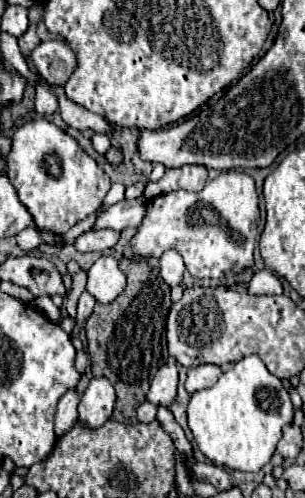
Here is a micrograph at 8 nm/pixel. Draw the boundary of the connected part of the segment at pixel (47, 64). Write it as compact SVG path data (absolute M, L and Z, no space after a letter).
M49 40L41 42L31 54L31 62L35 64L37 72L49 82L63 86L67 78L73 74L77 60L73 56L73 50L65 40Z

